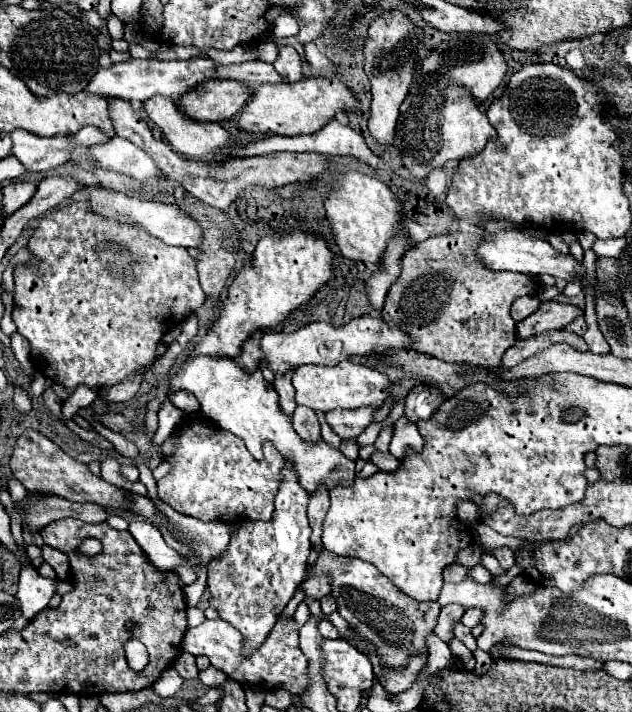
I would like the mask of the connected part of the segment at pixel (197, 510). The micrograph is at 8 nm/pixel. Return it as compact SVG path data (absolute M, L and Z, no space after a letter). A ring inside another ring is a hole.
M203 414L187 416L187 422L169 438L175 440L175 452L165 456L171 470L157 482L157 492L163 502L203 522L269 520L273 516L273 498L281 482L283 456L269 440L263 442L263 460L255 460L237 436L219 428Z

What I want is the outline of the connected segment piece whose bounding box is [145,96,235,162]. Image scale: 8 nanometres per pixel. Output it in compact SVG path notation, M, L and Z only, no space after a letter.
M165 96L149 98L145 102L145 112L161 128L161 132L165 134L165 138L173 146L173 150L183 154L189 160L215 162L221 148L231 148L233 142L235 142L233 136L225 128L221 128L217 122L193 122L187 116L183 116L181 110L177 108L177 104L171 98L165 98Z

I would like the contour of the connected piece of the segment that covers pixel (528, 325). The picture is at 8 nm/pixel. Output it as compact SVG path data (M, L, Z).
M543 302L537 312L527 316L517 324L517 338L527 340L531 336L539 336L545 332L553 330L563 330L571 320L581 316L583 310L571 306L571 304L561 304L561 302Z

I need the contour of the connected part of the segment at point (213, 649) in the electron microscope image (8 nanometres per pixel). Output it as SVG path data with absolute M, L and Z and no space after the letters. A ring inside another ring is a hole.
M279 616L265 644L261 644L261 648L257 648L253 656L243 656L241 654L241 634L237 632L237 628L217 618L217 620L205 620L203 624L189 628L183 638L183 650L193 656L207 656L215 668L223 670L225 674L229 674L231 678L235 678L237 682L245 686L263 686L267 690L283 688L291 694L293 692L303 694L307 686L307 658L299 650L297 640L299 640L299 634L295 630L293 620L281 620Z

